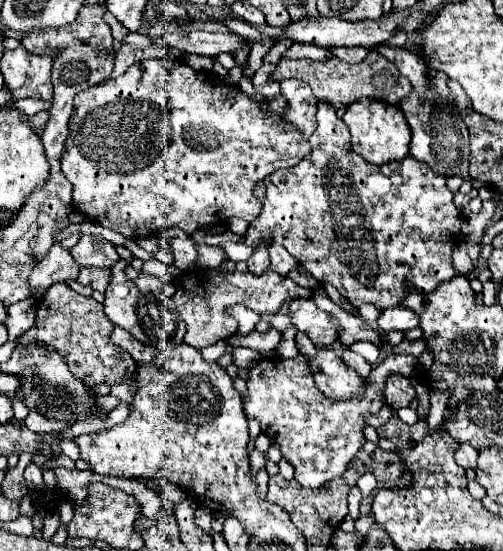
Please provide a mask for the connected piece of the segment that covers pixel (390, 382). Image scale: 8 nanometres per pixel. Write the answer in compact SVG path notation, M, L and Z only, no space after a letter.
M394 374L394 378L388 378L384 394L386 394L388 404L392 404L394 410L400 410L400 408L408 406L408 402L416 396L412 380L404 374Z

